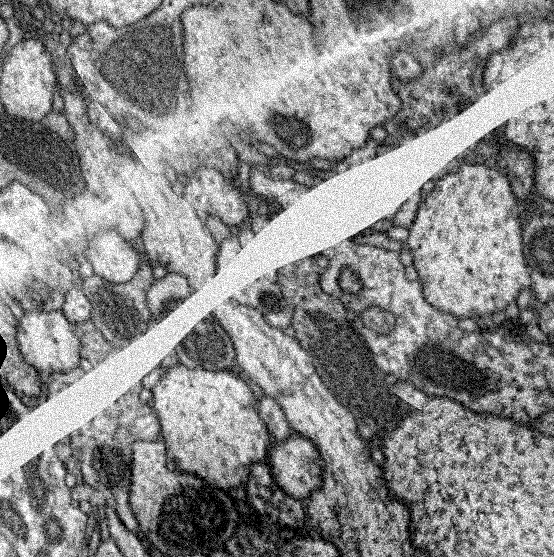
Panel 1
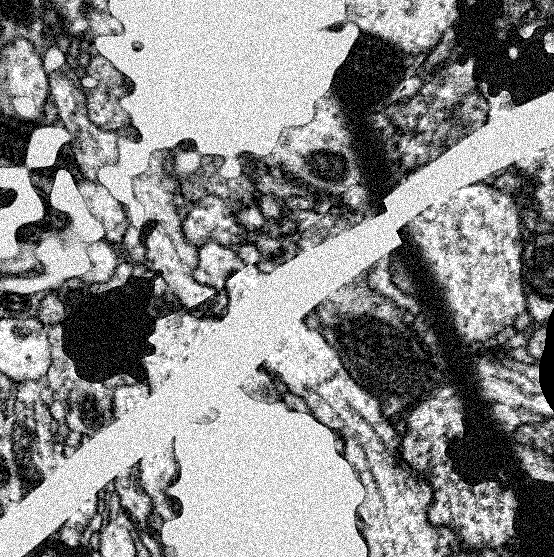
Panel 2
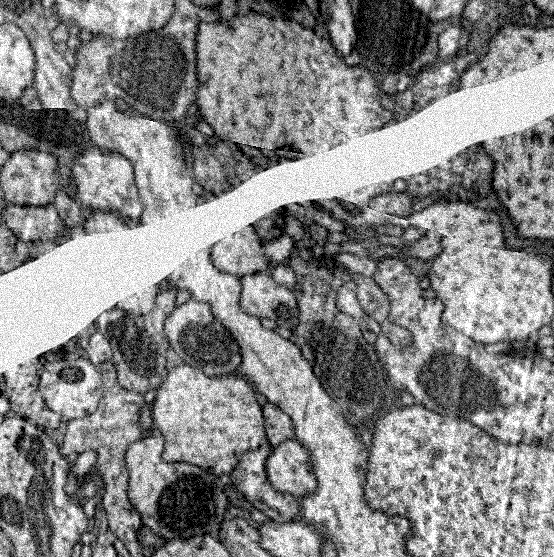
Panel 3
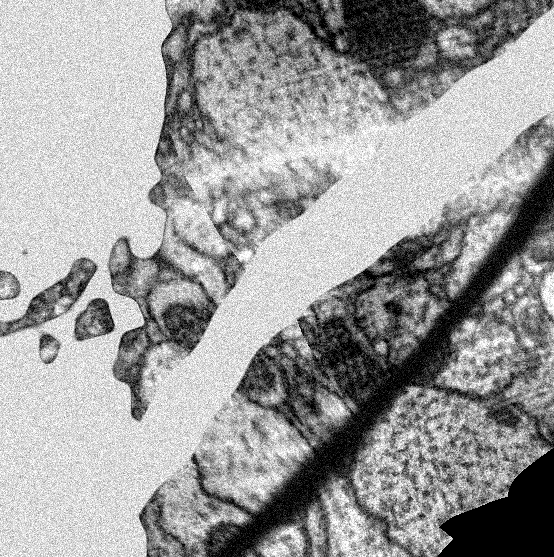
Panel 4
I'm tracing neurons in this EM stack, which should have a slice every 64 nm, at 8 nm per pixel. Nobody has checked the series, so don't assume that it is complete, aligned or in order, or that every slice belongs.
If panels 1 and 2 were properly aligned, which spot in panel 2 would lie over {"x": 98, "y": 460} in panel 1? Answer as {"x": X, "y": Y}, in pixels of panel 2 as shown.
{"x": 82, "y": 405}

